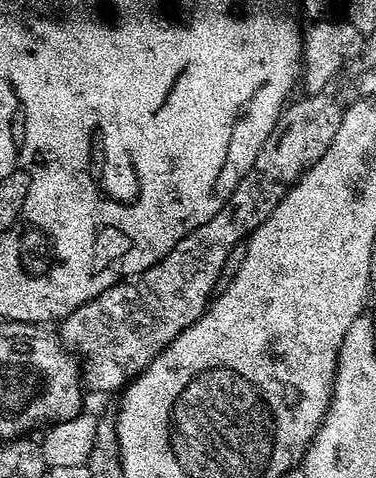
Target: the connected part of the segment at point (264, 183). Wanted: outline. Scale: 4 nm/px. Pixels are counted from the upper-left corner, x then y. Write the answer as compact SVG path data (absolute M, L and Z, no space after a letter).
M309 94L306 100L297 100L282 111L277 125L263 142L251 170L235 186L229 196L229 203L224 204L203 226L191 230L158 264L151 265L132 282L111 285L106 292L96 296L91 302L79 306L70 316L60 321L59 340L66 349L72 350L79 357L79 376L84 387L93 392L113 392L124 389L133 377L138 376L151 361L187 326L194 324L204 314L215 296L215 282L218 281L223 262L235 246L248 241L254 230L263 226L267 218L279 206L290 188L301 179L312 164L319 162L335 138L335 130L341 125L342 105L337 105L326 94Z

